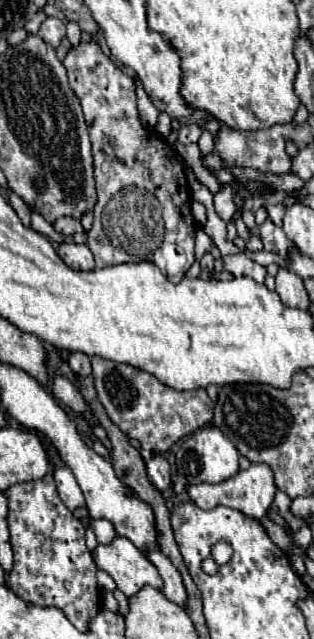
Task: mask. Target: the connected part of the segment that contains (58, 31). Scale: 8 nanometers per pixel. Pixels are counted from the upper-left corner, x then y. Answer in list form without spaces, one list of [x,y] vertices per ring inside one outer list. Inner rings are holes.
[[[48,16],[48,18],[42,22],[40,30],[38,30],[38,36],[40,36],[44,42],[48,42],[50,46],[54,46],[54,48],[58,48],[60,40],[64,38],[64,34],[66,34],[66,24],[64,24],[62,20],[54,18],[54,16]]]

